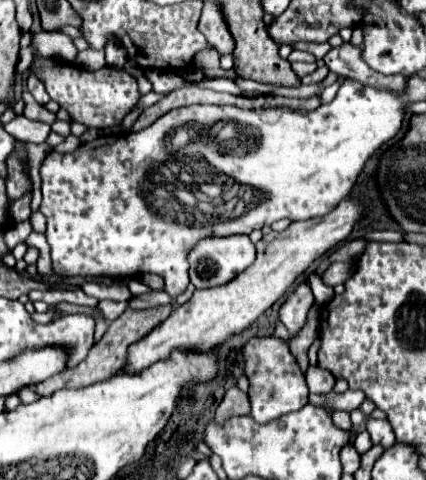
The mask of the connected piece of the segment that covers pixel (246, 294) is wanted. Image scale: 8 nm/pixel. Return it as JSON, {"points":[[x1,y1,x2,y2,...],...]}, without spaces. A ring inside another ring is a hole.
{"points":[[344,198,326,216,304,222,292,222,286,232,264,234,264,238,256,244,256,262,246,268,246,272,238,274,234,280,230,280,230,284,194,290,190,302,178,306,162,324,152,328,142,340,134,342,128,348,128,358,126,366,122,368,122,374,138,374,154,362,168,360,174,350,212,350,234,334,242,332,260,314,264,314,316,258,320,258,322,254,332,250,340,240,344,240,362,214,364,210,356,200]]}

